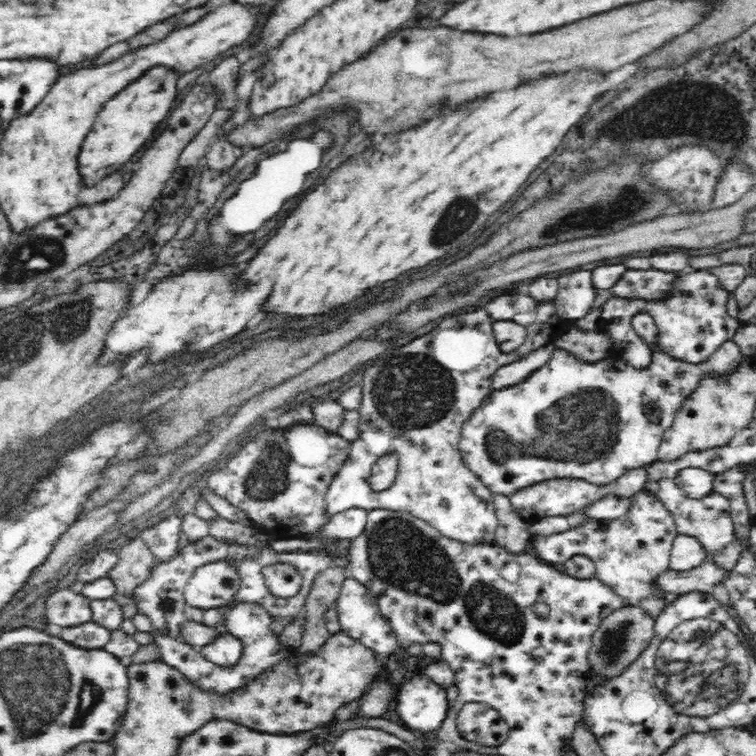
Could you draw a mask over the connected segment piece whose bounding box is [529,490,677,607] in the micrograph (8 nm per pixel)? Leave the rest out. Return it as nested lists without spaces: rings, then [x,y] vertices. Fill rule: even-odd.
[[[642,490],[642,524],[628,520],[622,515],[612,520],[586,519],[580,524],[569,525],[562,532],[536,532],[530,538],[532,554],[543,562],[562,564],[574,555],[584,555],[595,564],[595,577],[612,585],[616,592],[623,593],[630,605],[639,607],[638,600],[644,596],[661,596],[650,585],[654,576],[668,569],[672,538],[677,534],[675,520],[671,512],[655,495]]]

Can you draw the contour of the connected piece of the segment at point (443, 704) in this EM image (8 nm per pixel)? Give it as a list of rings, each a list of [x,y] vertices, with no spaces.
[[[425,672],[395,686],[396,712],[406,726],[430,732],[437,730],[449,709],[447,689],[432,682]]]

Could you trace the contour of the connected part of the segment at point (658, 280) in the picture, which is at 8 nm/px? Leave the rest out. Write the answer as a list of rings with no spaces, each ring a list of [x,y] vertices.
[[[627,270],[624,276],[611,288],[616,296],[659,301],[670,298],[679,291],[683,272],[669,270]]]

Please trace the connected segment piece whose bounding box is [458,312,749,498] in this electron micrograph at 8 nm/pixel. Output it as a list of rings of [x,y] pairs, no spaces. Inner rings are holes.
[[[646,312],[636,314],[634,317],[634,329],[638,337],[649,346],[649,350],[652,352],[651,362],[647,368],[638,369],[628,365],[623,360],[614,362],[608,357],[600,361],[586,361],[565,349],[553,347],[551,360],[544,364],[540,370],[525,378],[524,382],[519,382],[510,387],[494,389],[490,396],[481,403],[481,406],[476,408],[476,411],[470,415],[470,418],[462,425],[460,430],[458,445],[464,466],[473,472],[473,475],[488,488],[490,493],[502,494],[502,496],[508,496],[508,498],[522,490],[522,488],[534,486],[534,484],[552,478],[572,478],[586,480],[594,484],[609,484],[626,474],[626,471],[632,471],[655,463],[656,452],[658,452],[660,442],[662,442],[667,430],[674,424],[676,415],[683,410],[688,400],[699,390],[700,383],[704,383],[708,379],[716,379],[716,382],[722,382],[724,379],[731,378],[736,372],[740,372],[740,368],[744,366],[744,362],[749,358],[740,351],[739,342],[729,339],[720,345],[705,362],[688,363],[687,361],[677,360],[662,349],[658,328],[653,323],[653,318],[648,316]]]

